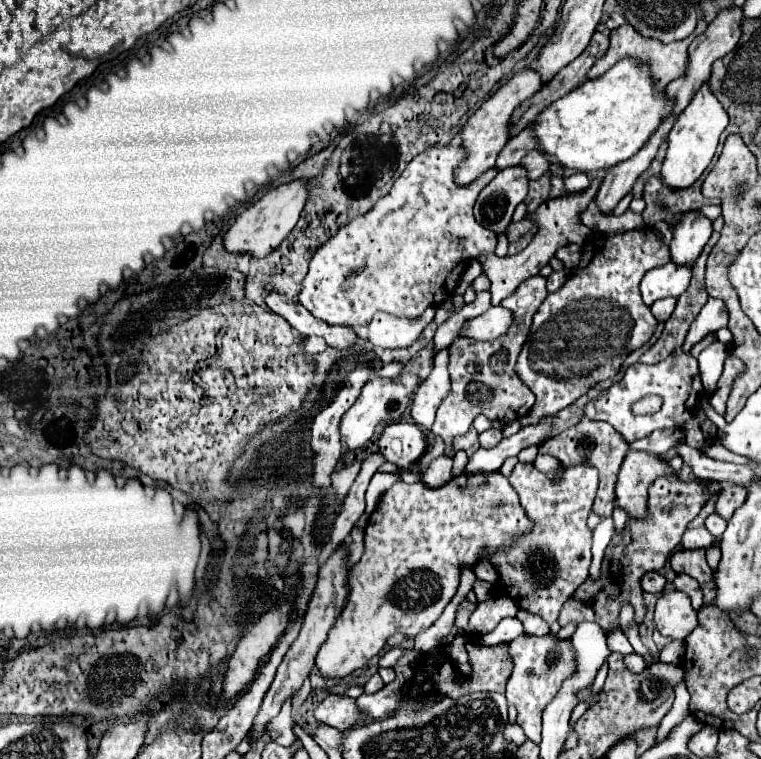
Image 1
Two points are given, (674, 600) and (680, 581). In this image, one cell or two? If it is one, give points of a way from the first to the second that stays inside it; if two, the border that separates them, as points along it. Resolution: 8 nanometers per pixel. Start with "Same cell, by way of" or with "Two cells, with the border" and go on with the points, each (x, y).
Two cells, with the border (672, 588), (678, 589), (679, 591), (683, 591), (683, 593), (686, 593), (689, 596), (689, 599), (691, 600), (693, 609), (696, 610)

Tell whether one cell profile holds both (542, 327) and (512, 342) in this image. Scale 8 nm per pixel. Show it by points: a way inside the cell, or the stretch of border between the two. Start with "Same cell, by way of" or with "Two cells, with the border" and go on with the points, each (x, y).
Two cells, with the border (517, 370), (516, 366), (518, 365), (521, 349), (526, 344), (527, 337), (530, 336), (533, 317), (539, 310), (541, 303), (545, 300)

